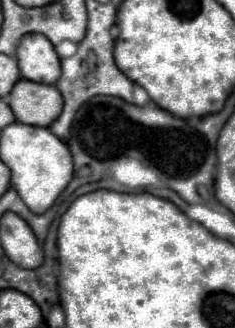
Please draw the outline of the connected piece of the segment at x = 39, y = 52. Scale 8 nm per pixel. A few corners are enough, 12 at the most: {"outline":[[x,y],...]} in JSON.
{"outline":[[29,33],[17,49],[21,75],[55,85],[61,75],[55,47]]}

